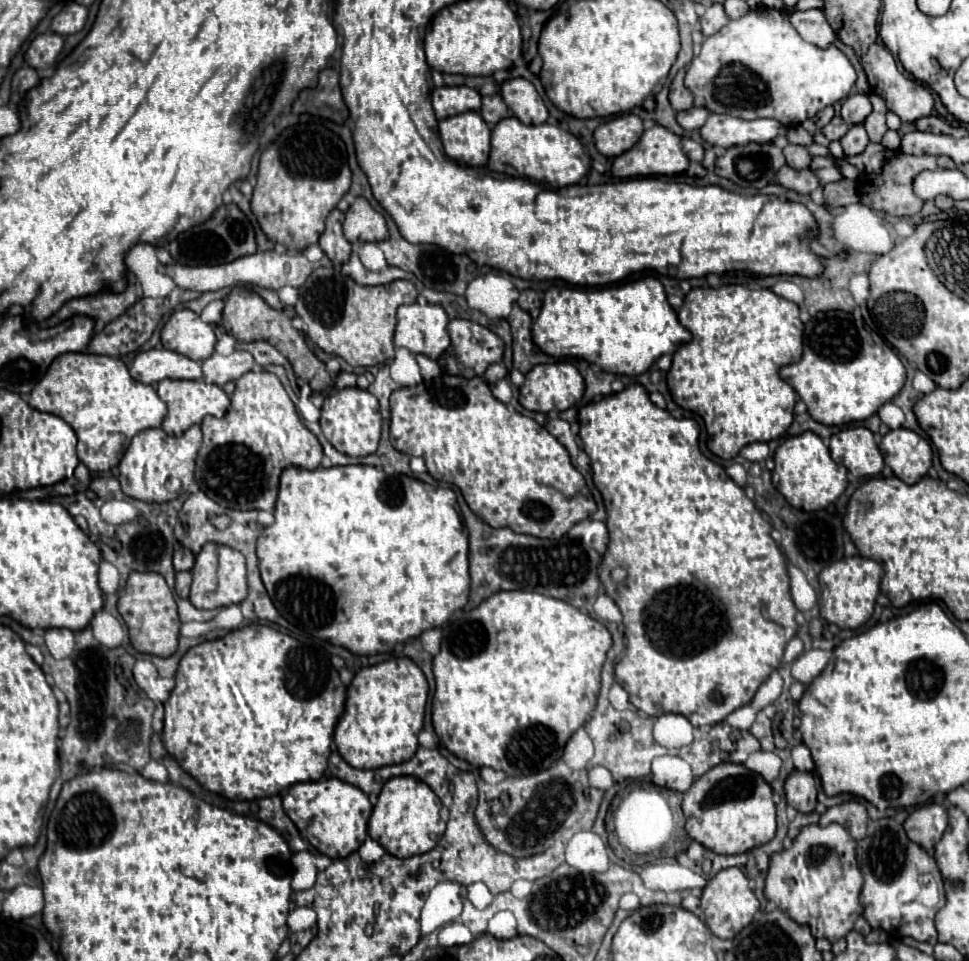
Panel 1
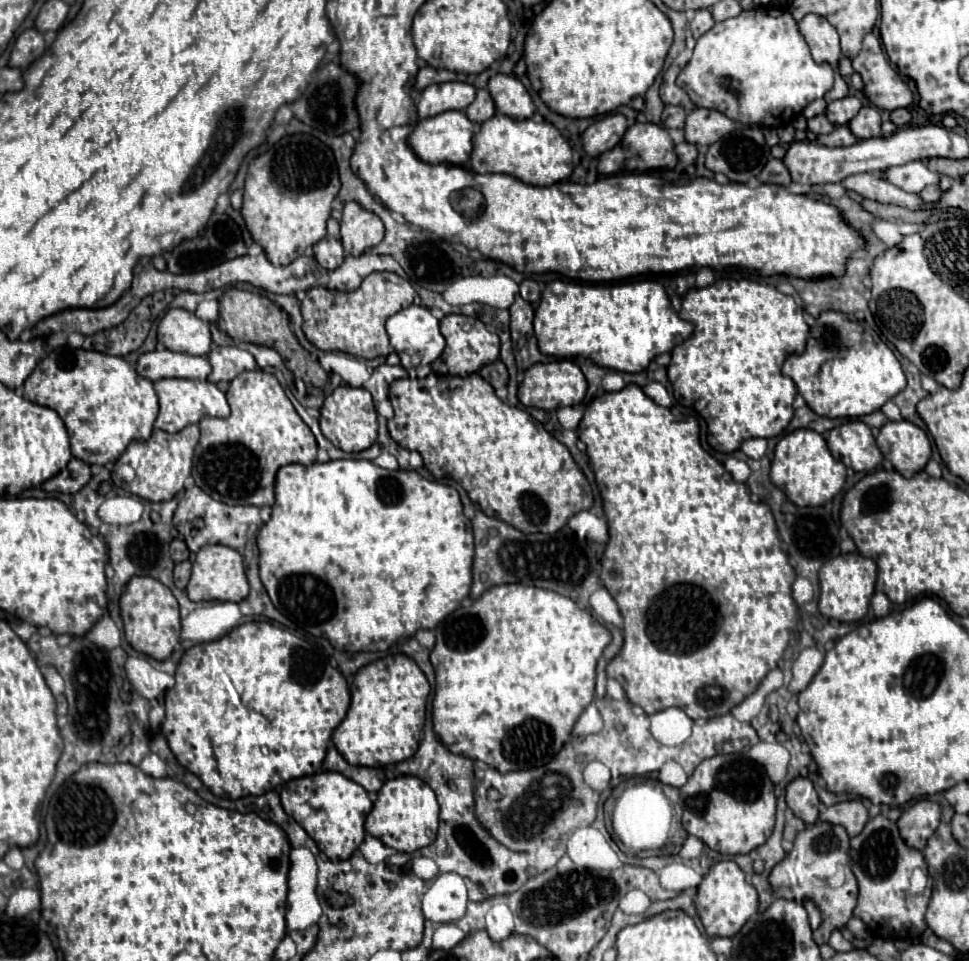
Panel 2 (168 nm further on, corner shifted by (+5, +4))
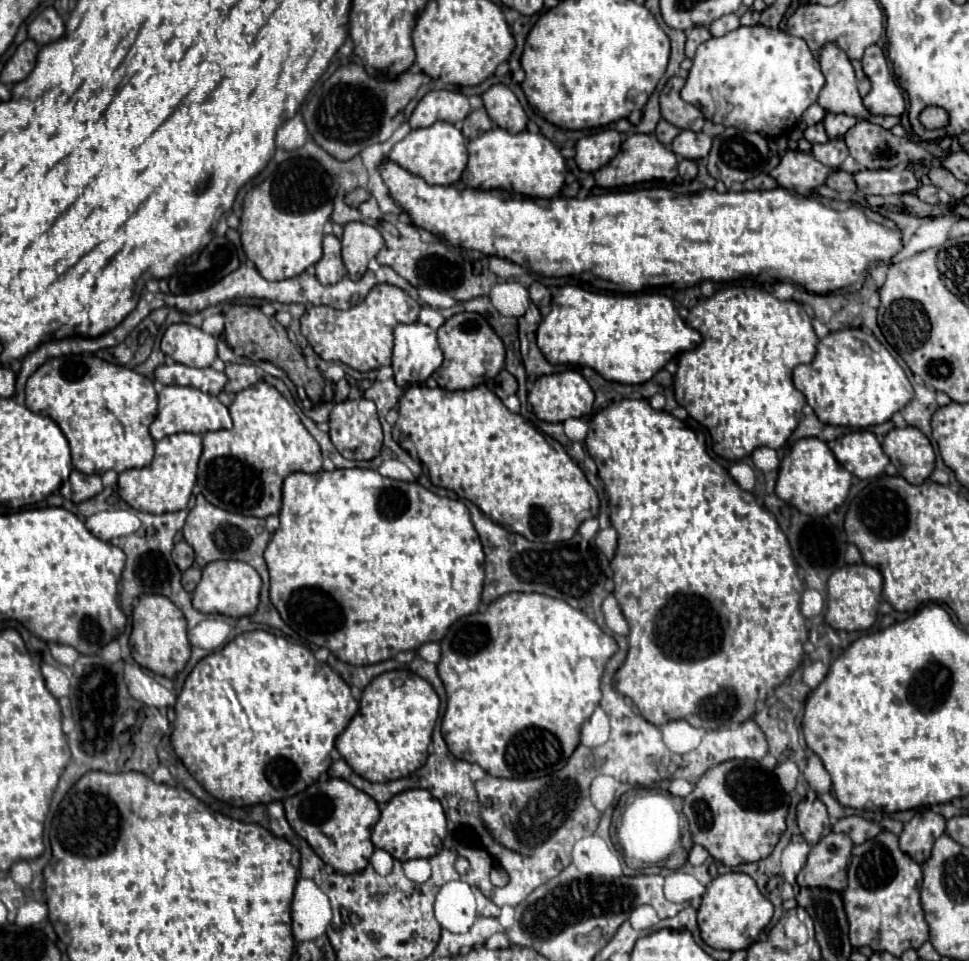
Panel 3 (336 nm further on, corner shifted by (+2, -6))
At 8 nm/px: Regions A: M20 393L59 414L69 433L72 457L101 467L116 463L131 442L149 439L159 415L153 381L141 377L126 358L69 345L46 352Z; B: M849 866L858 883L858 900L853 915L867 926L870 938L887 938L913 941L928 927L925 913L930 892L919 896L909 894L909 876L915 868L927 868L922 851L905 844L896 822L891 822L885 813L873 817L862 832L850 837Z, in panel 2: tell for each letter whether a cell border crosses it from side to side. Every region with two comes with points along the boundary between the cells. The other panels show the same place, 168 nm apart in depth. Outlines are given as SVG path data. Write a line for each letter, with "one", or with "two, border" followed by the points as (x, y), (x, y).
A: one
B: one

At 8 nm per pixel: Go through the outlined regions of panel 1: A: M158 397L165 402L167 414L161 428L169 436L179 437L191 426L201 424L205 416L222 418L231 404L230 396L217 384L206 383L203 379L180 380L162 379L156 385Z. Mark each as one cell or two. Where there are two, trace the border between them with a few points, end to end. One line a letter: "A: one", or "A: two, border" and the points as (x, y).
A: one

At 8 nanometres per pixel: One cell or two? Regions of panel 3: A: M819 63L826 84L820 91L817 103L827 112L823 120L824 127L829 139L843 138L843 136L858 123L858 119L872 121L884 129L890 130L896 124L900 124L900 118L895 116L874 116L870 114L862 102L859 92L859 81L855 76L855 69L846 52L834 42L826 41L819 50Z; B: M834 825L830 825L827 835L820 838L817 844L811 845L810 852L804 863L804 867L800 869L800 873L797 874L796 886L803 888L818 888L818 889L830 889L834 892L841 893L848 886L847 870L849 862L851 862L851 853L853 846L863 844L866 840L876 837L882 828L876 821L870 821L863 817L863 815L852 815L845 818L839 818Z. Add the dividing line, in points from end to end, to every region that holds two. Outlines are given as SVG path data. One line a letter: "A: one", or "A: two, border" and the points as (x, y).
A: two, border (827, 113), (848, 113), (859, 118)
B: two, border (830, 831), (843, 832), (851, 839), (854, 845)

